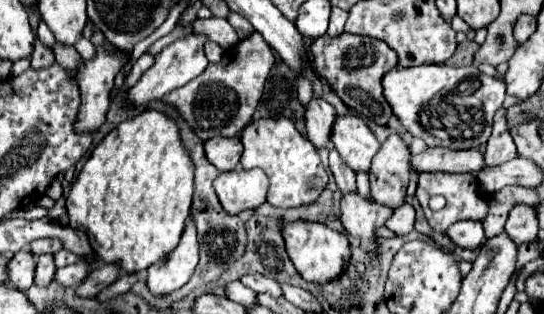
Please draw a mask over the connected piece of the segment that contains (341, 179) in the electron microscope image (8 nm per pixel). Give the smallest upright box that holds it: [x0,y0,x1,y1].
[329,149,355,193]

